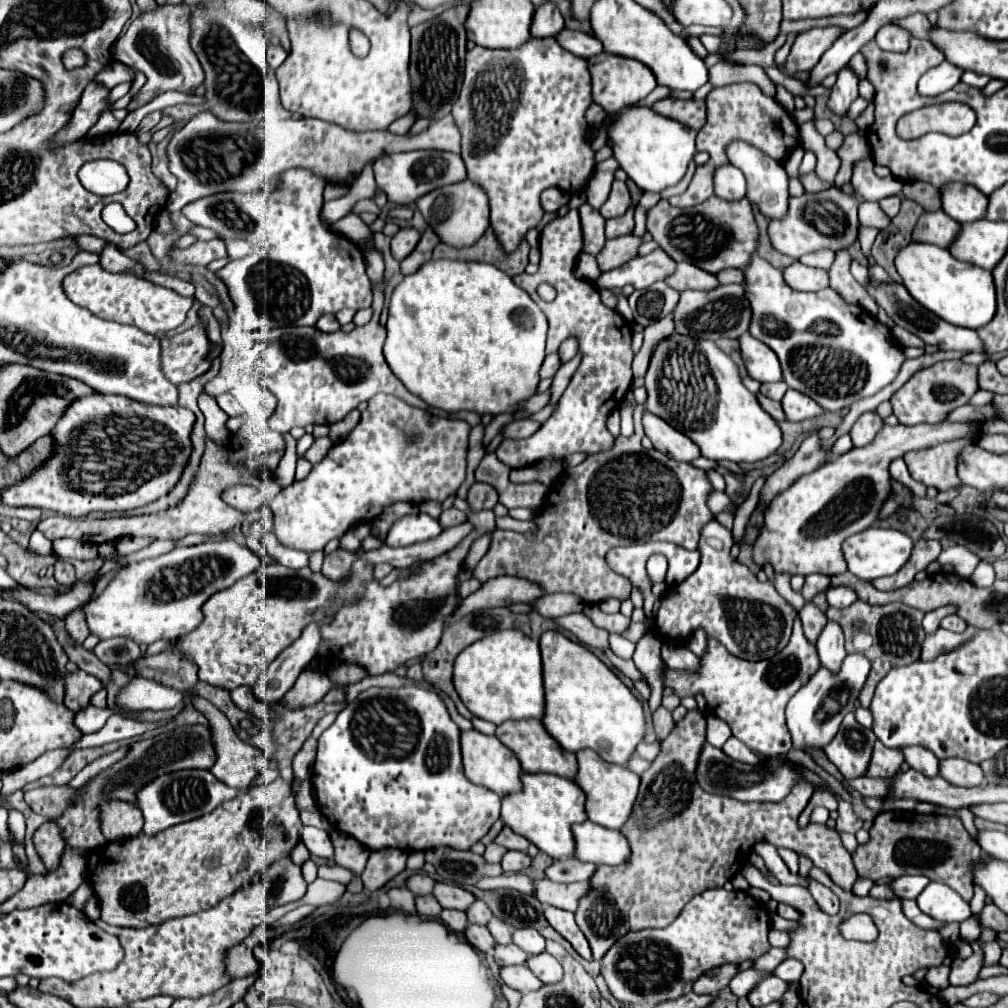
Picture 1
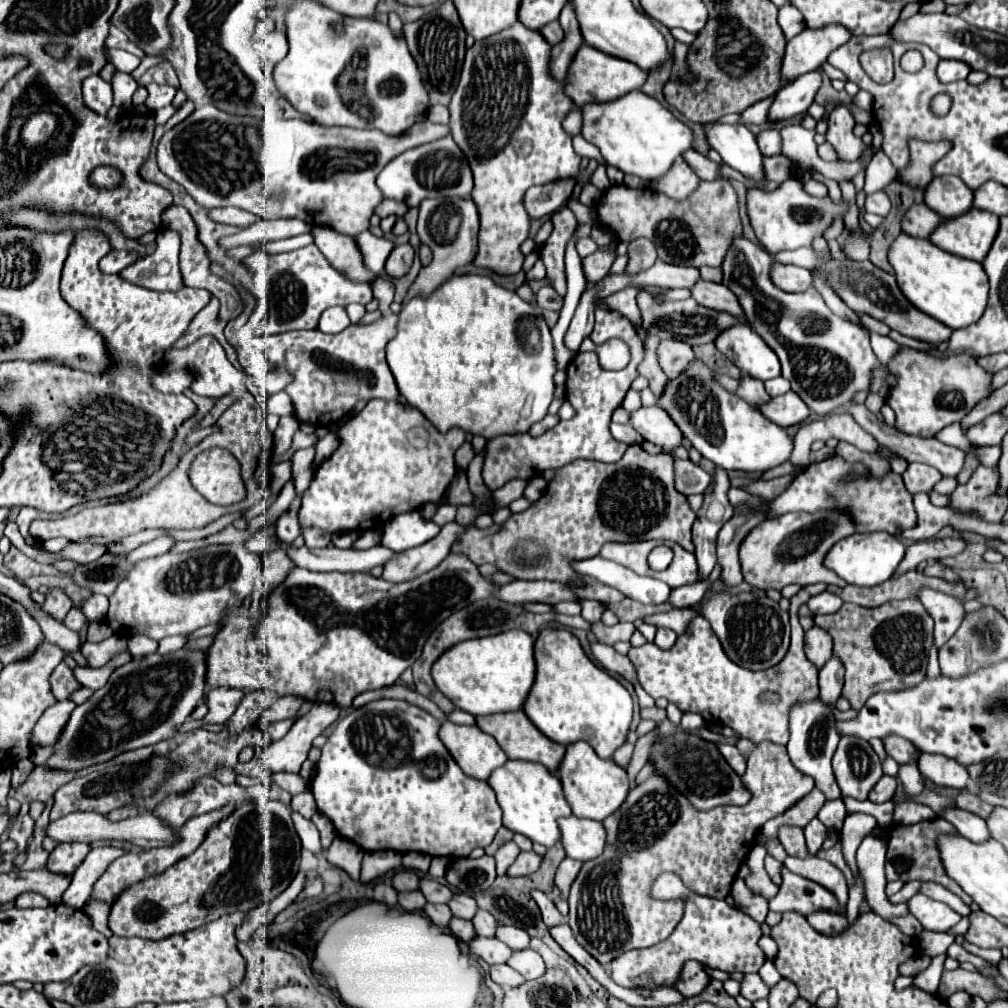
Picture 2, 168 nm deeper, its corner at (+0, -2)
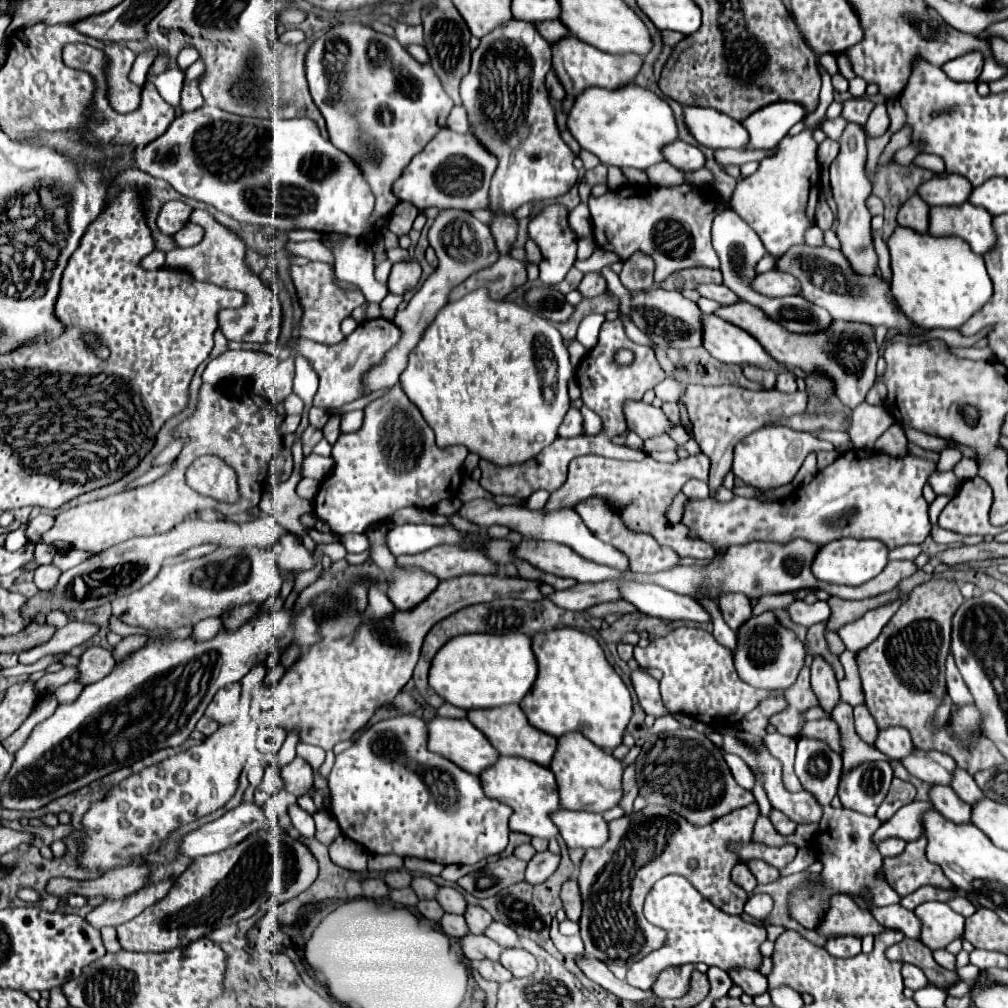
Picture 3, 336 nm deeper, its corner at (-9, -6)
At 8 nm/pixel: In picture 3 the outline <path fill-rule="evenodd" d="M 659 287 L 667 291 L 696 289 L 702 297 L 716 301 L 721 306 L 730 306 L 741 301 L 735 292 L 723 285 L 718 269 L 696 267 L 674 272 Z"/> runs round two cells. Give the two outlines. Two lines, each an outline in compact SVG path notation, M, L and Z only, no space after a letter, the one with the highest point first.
M696 267L674 272L659 287L667 291L696 289L701 283L723 284L720 270Z
M701 283L696 286L696 291L702 297L708 298L708 300L716 301L721 306L730 306L741 301L741 298L739 298L735 292L725 287L723 284Z

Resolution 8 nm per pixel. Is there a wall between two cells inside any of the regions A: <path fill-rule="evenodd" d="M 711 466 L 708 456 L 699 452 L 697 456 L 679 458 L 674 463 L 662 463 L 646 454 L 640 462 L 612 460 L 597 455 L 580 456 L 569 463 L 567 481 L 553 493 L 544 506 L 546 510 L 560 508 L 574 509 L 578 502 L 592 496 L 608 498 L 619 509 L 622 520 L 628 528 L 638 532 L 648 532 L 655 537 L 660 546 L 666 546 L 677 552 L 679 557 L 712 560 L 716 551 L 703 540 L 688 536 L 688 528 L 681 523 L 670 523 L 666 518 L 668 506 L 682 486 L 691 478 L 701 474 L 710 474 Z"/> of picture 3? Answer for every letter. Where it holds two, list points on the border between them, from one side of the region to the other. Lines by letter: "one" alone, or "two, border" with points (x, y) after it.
A: one

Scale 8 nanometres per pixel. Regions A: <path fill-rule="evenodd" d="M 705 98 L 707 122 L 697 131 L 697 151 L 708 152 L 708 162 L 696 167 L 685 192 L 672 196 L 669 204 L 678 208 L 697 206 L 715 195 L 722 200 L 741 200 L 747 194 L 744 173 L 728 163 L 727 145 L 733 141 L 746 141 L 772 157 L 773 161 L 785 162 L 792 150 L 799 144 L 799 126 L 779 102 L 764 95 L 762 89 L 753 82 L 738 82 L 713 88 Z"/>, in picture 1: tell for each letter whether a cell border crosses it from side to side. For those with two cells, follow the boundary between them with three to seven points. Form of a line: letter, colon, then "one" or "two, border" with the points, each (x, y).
A: two, border (727, 163), (719, 165), (712, 173), (714, 194)

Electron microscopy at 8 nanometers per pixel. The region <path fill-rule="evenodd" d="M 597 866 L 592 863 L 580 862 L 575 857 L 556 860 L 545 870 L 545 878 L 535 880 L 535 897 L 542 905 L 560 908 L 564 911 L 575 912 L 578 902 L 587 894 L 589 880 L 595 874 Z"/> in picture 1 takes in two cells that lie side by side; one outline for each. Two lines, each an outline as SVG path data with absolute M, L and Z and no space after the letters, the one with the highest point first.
M568 857L565 860L556 860L548 866L545 877L561 885L568 885L573 882L589 881L596 868L595 864Z
M548 878L535 880L535 897L542 905L575 912L578 902L587 894L589 881L573 882L568 885L553 882Z

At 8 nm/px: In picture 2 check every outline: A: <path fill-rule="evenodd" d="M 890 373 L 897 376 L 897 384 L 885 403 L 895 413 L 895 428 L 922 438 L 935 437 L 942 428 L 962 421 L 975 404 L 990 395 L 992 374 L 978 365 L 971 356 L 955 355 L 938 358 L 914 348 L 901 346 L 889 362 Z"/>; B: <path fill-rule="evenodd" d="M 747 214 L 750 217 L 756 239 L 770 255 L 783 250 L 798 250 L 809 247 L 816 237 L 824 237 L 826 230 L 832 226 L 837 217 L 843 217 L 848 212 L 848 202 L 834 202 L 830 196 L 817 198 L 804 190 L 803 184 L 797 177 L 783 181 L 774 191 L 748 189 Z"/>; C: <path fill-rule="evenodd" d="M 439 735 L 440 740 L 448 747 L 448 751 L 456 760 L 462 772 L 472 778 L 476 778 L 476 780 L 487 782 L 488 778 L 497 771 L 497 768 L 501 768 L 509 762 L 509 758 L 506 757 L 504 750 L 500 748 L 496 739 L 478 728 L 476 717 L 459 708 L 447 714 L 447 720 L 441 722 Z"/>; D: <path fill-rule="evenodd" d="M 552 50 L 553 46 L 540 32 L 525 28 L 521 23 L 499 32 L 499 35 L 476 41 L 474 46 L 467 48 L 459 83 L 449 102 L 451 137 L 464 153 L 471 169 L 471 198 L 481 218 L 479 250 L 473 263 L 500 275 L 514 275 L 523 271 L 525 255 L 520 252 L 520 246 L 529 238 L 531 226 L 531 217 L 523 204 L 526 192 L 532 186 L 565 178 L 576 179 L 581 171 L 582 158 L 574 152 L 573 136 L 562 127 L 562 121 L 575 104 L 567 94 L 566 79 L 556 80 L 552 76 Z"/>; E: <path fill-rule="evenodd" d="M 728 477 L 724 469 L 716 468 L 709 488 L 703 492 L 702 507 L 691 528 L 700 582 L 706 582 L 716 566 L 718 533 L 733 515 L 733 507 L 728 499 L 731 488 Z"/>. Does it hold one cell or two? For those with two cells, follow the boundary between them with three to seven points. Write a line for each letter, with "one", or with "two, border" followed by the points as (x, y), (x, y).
A: one
B: one
C: two, border (447, 719), (459, 724), (476, 725)
D: one
E: one

